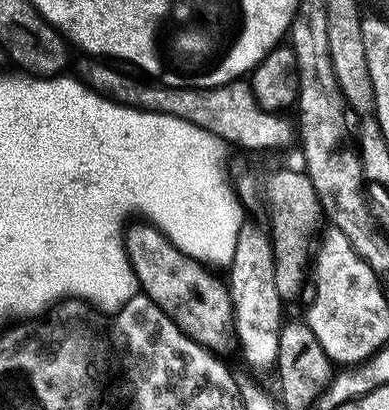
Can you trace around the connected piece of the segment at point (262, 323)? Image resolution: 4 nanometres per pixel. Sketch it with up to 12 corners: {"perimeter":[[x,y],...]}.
{"perimeter":[[244,221],[229,273],[238,347],[279,360],[285,302],[271,235]]}

